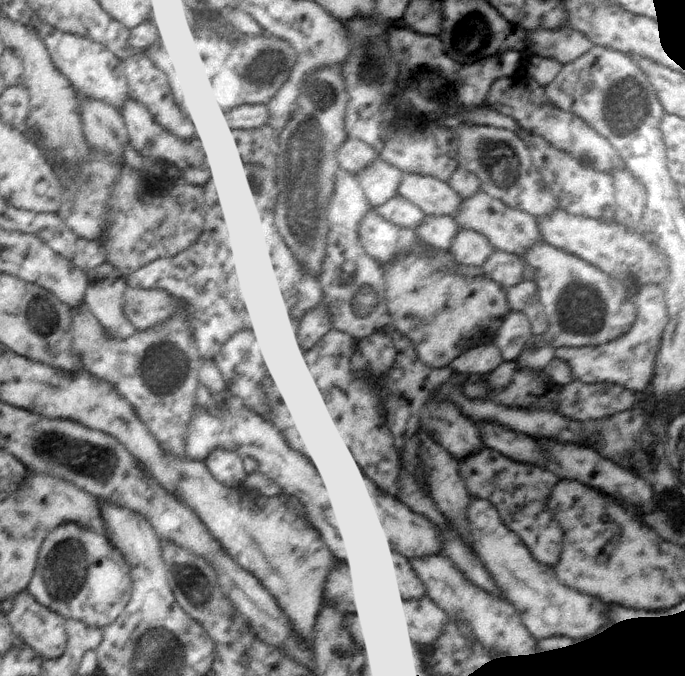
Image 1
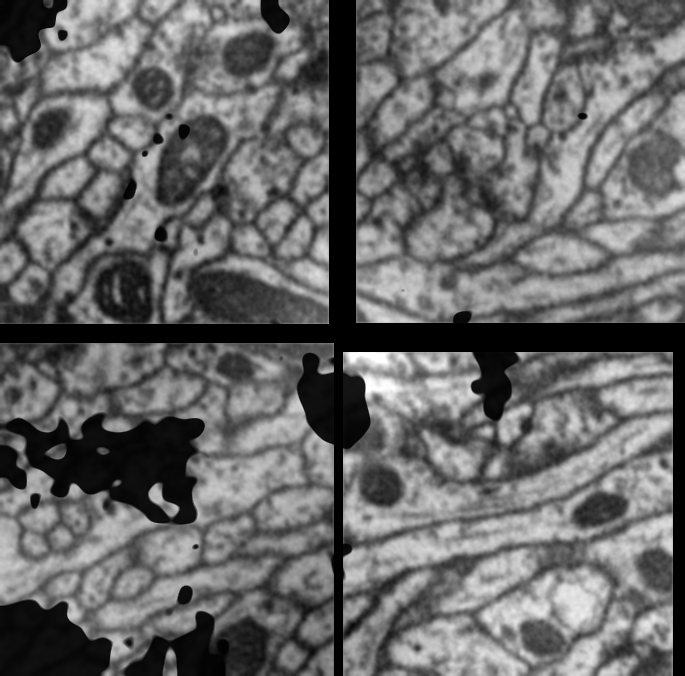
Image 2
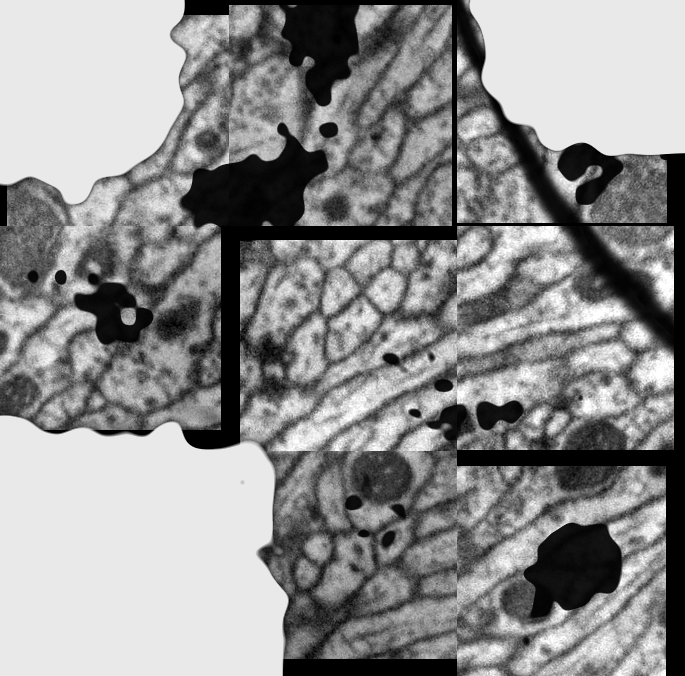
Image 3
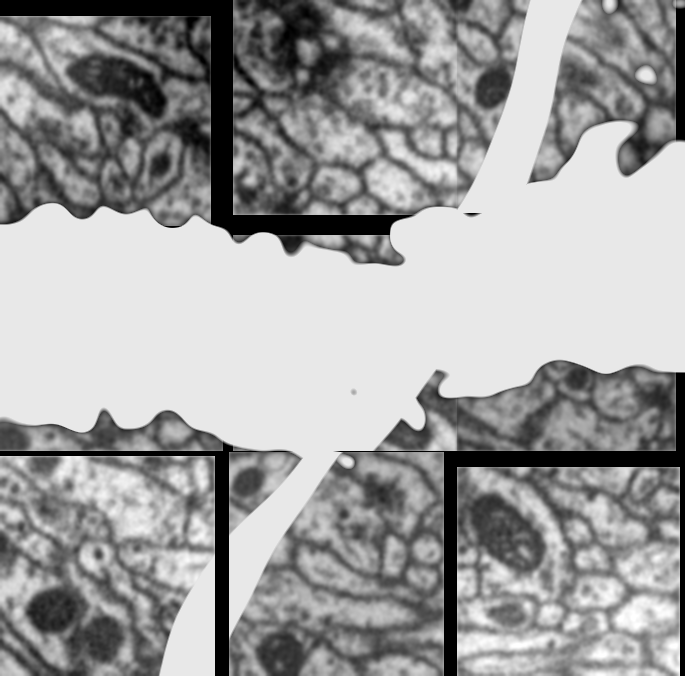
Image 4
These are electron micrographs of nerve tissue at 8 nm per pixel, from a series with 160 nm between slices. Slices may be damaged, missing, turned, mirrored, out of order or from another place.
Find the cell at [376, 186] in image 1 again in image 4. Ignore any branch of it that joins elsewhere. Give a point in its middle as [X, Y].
[332, 183]

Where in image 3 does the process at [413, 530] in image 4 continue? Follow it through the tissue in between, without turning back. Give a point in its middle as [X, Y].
[383, 474]

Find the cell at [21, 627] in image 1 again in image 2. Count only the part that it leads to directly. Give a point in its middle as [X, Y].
[619, 668]

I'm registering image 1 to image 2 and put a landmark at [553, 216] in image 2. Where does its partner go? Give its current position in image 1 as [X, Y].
[464, 424]

